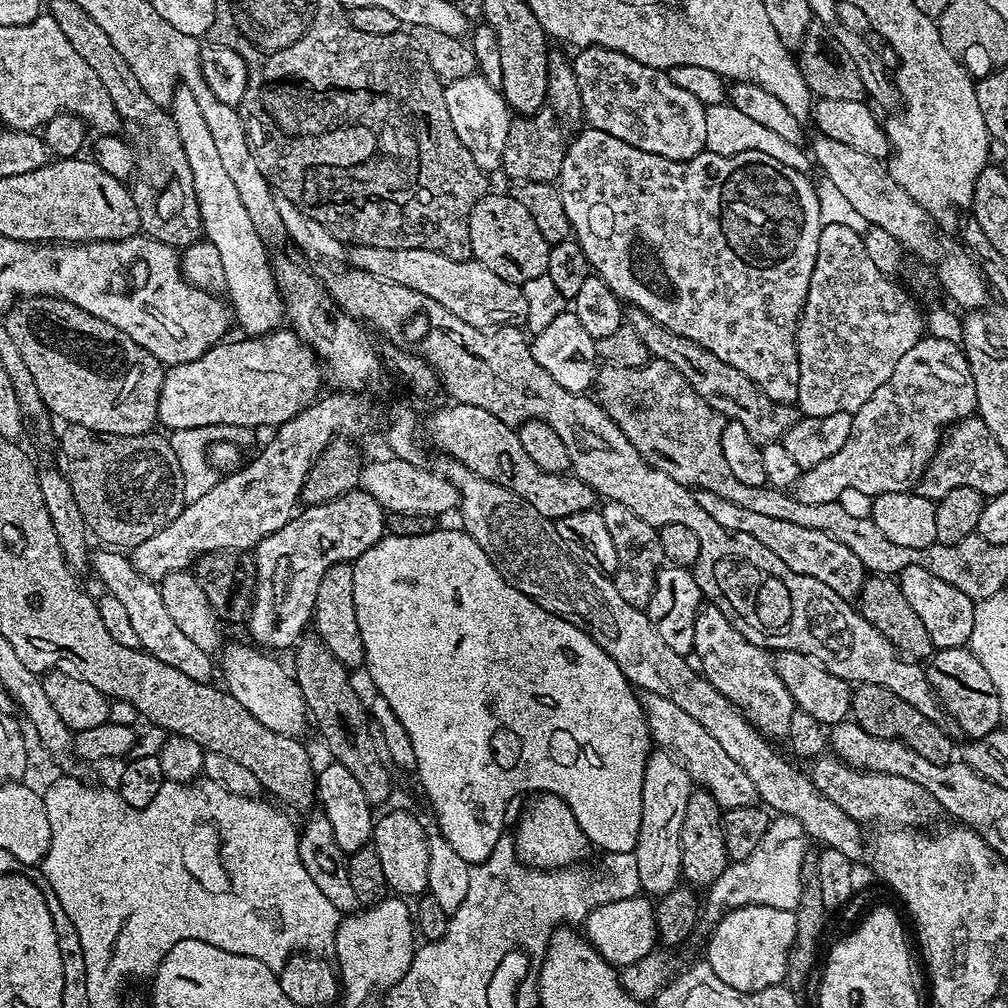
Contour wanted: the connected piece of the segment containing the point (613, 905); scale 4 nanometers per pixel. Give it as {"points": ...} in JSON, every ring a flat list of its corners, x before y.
{"points":[[645,895,626,896,611,900,589,913,584,925,585,937,600,954,618,968,636,964,646,954,655,951,659,932,655,920,655,905]]}

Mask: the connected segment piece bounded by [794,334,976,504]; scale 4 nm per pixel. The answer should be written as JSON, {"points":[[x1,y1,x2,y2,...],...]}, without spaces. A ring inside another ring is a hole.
{"points":[[935,334,925,335,914,346,910,346,910,350,906,350,906,354,902,354,902,358,898,358,898,366,894,366,894,374,890,374,890,378,886,378,886,382,882,382,882,386,878,386,878,390,874,390,874,394,868,399,859,410,854,413,852,425,850,426,850,438,846,438,846,446,842,446,842,450,838,450,838,454,834,454,830,458,826,458,826,462,818,462,818,466,807,469,801,475,800,479,794,485,794,495,796,499,802,502,830,502,831,500,840,500,843,492,848,492,852,488,852,492,859,494,863,488,877,488,882,492,903,492,909,487,908,484,917,479,923,473,929,459,934,455,936,449,940,447,942,433,949,426,956,423,957,420,973,415,976,412,976,391,974,390,974,378,972,377,972,368,968,364,968,357,964,355,961,345,954,341,948,341]]}

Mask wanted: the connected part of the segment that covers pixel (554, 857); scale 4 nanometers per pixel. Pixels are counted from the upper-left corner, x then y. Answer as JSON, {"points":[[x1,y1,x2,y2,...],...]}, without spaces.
{"points":[[536,794,529,800,532,801,525,806,514,831,516,855,520,862,538,869,566,868,580,862,590,851,590,845,567,802,551,794]]}

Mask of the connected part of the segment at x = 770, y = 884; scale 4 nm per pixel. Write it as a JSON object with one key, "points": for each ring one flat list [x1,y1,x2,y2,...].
{"points":[[777,815,771,821,750,858,733,860,707,889,708,900,703,901,702,916,715,926,730,910,742,906,774,906,778,910,796,911,803,892,803,858,810,850,810,837,802,822,794,816]]}

